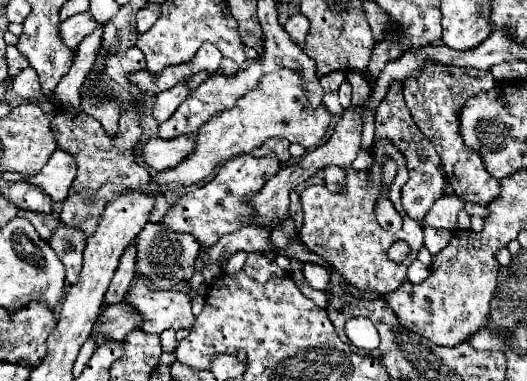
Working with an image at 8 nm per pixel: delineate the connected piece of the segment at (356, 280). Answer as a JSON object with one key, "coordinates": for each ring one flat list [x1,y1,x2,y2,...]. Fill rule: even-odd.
{"coordinates":[[388,139,374,141,370,153,372,153,372,167,368,171,356,171,354,167,344,169,346,185,342,191,332,193,322,185,312,185,302,191,300,199,304,209,304,227,300,229,300,237,310,251,318,253,328,263,332,263,354,287,362,291,376,291,380,295,388,295,404,283,408,265,418,257,418,251,422,247,422,227,416,225,416,221,412,221,400,205,400,189,408,181,408,167,404,153,400,153,400,149],[388,155,398,163,398,175,390,189,390,201,404,219,404,225,398,233,384,233,382,227,376,225,374,217,374,203,382,191,382,163],[398,239,404,239,410,245,410,255,402,263,394,263,386,255,388,247]]}

